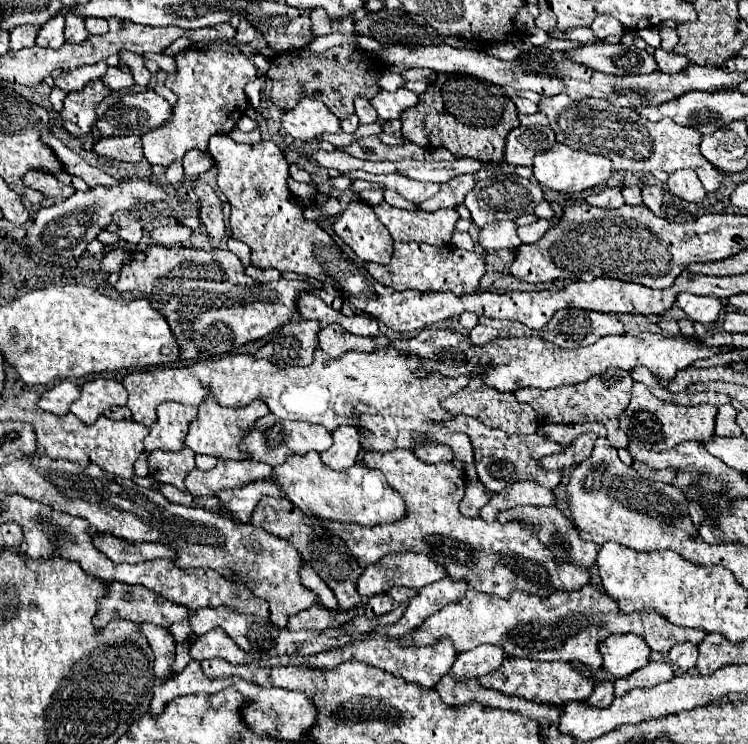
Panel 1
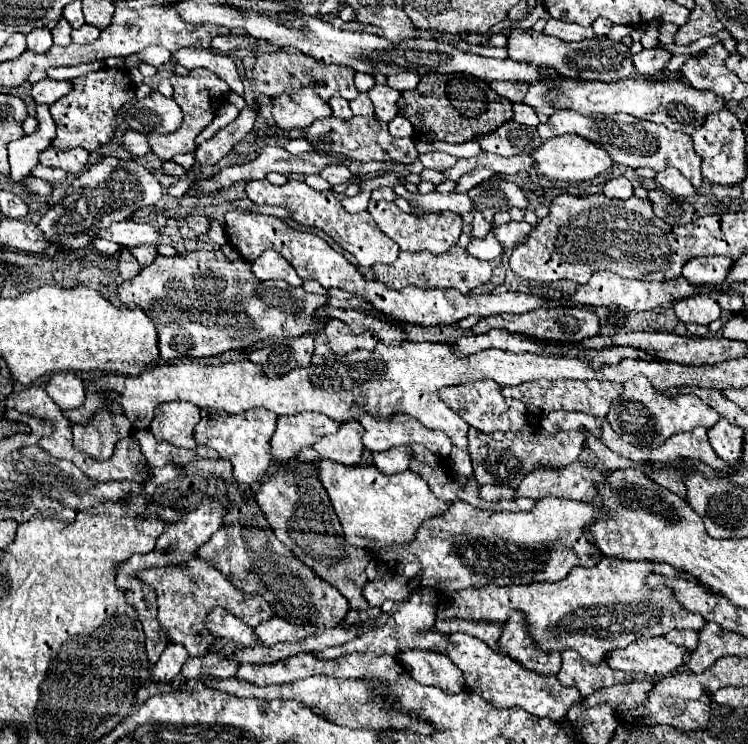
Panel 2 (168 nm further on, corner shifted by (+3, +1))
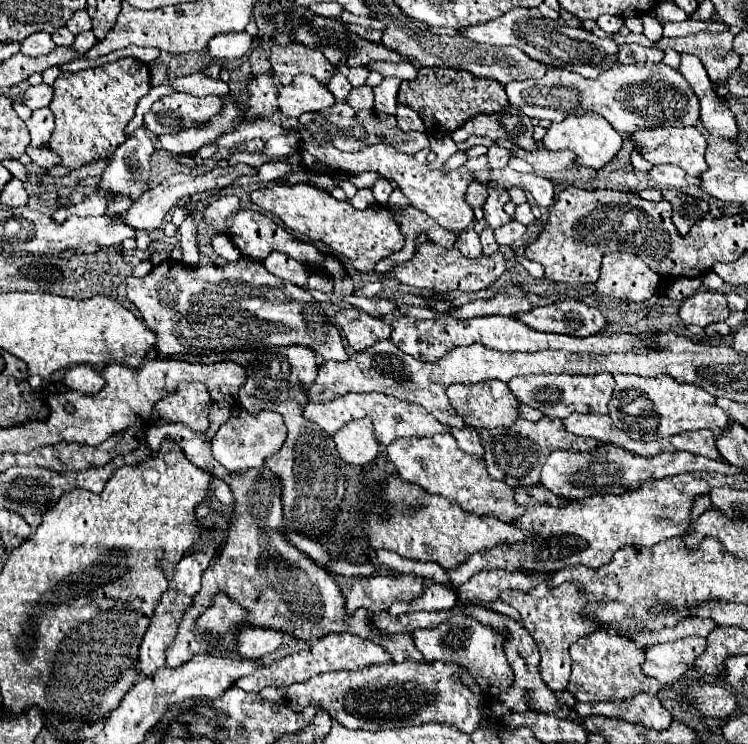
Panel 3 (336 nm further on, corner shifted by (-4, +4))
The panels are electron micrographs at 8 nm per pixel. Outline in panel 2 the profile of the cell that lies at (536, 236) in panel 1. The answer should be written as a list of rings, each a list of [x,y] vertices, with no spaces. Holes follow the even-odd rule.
[[[513,220],[493,230],[493,234],[503,244],[503,248],[515,248],[521,240],[527,238],[529,232],[531,232],[531,226],[527,222],[513,222]]]

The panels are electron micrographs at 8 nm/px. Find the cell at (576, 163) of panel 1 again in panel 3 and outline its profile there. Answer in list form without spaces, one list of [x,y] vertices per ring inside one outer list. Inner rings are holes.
[[[586,113],[582,117],[574,117],[574,115],[566,117],[562,123],[552,123],[548,133],[546,133],[546,137],[542,139],[542,145],[546,149],[550,149],[550,151],[568,149],[568,151],[572,151],[576,155],[574,163],[578,167],[586,167],[586,169],[598,171],[598,169],[602,169],[606,163],[610,163],[616,157],[616,153],[622,147],[622,137],[620,137],[618,131],[612,129],[612,125],[604,117],[600,117],[596,113]]]

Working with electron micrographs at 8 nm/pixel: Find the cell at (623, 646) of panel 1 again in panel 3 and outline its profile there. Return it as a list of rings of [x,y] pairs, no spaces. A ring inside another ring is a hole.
[[[688,637],[674,643],[660,643],[646,649],[642,673],[658,679],[662,685],[676,683],[706,649],[706,639]]]

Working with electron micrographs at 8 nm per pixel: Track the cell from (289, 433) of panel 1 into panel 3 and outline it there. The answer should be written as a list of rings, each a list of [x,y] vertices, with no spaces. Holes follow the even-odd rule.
[[[348,393],[344,397],[336,397],[328,403],[308,403],[304,409],[304,419],[316,423],[328,435],[334,435],[340,427],[344,427],[352,419],[360,419],[360,417],[372,419],[376,441],[382,447],[388,447],[394,439],[400,439],[400,437],[434,437],[438,433],[450,433],[450,427],[438,423],[424,407],[396,399],[396,397],[388,397],[384,393]]]

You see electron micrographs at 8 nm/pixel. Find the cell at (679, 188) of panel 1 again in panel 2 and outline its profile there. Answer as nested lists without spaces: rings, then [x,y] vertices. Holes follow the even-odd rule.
[[[665,168],[665,170],[657,172],[655,182],[659,188],[663,188],[675,196],[691,196],[695,192],[695,188],[689,184],[689,180],[685,176],[681,176],[681,172],[677,172],[677,168]]]

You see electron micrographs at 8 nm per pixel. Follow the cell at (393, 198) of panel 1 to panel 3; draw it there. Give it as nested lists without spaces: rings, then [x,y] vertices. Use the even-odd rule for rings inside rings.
[[[380,179],[380,181],[374,183],[372,191],[374,191],[374,199],[376,199],[380,205],[386,205],[386,201],[388,201],[388,197],[390,197],[390,193],[392,193],[394,189],[392,189],[392,185],[390,185],[386,179]]]

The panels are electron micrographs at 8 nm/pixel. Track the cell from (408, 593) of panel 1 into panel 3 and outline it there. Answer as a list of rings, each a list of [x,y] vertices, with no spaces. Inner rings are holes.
[[[370,575],[358,577],[346,595],[346,611],[354,613],[364,607],[370,613],[386,611],[394,601],[412,601],[422,593],[424,577],[420,575]]]

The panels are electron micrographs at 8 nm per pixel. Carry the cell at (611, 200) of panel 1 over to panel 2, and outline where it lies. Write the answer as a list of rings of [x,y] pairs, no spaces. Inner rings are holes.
[[[623,175],[617,176],[617,178],[611,178],[611,180],[605,184],[603,194],[609,196],[609,198],[627,200],[627,198],[633,196],[633,184]]]

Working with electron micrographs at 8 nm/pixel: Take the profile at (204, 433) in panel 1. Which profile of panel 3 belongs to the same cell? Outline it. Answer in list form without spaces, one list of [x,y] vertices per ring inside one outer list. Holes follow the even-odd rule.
[[[234,407],[226,423],[220,425],[218,433],[212,437],[212,453],[228,471],[240,473],[246,469],[260,469],[268,457],[280,451],[286,441],[286,427],[276,411],[260,411],[256,415],[248,413],[244,407]]]

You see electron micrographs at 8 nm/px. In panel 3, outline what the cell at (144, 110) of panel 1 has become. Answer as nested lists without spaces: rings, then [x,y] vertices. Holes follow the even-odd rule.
[[[172,93],[158,99],[152,109],[144,115],[144,125],[154,135],[178,133],[190,129],[196,121],[208,121],[218,115],[224,107],[220,95],[194,97],[186,93]]]

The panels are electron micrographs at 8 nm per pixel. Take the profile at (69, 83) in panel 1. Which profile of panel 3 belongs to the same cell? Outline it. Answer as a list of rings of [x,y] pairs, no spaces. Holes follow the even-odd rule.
[[[40,83],[40,85],[34,85],[34,87],[26,89],[26,93],[22,97],[22,103],[28,105],[34,111],[34,109],[48,107],[52,97],[54,97],[54,87],[46,85],[46,83]]]

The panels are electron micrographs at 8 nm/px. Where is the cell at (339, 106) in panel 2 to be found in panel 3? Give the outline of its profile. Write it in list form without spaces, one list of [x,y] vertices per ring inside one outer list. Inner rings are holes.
[[[338,71],[336,73],[336,77],[332,77],[332,81],[326,85],[328,87],[328,91],[338,99],[338,101],[348,101],[348,95],[350,95],[350,89],[352,89],[352,85],[350,85],[350,81],[346,79],[346,73],[344,71]]]

